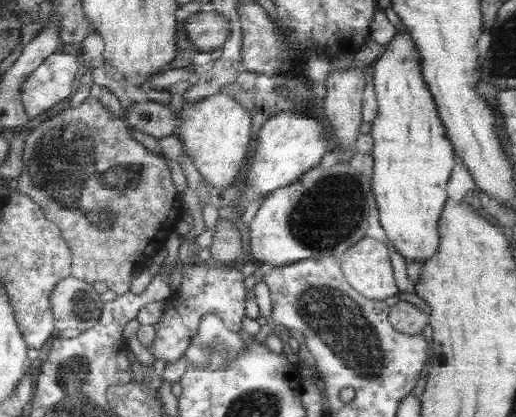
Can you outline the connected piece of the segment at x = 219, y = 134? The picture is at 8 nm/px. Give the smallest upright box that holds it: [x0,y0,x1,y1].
[126,92,254,189]

